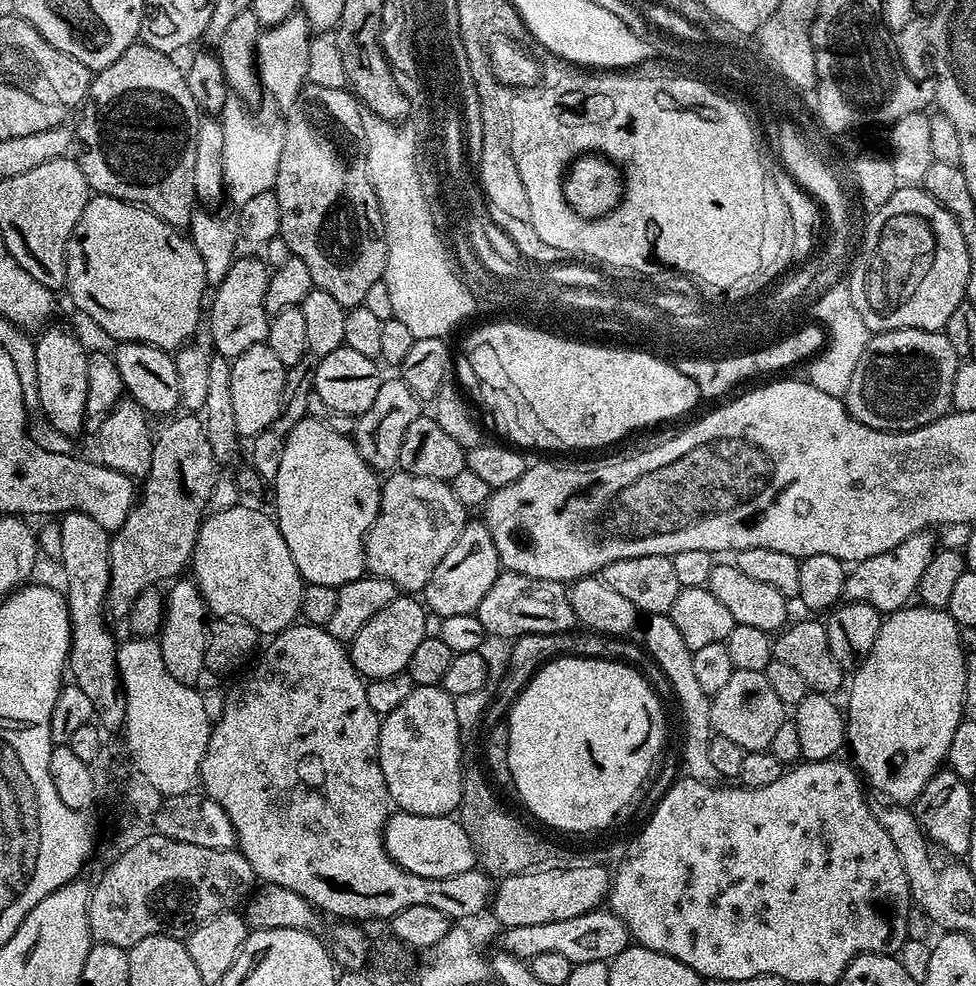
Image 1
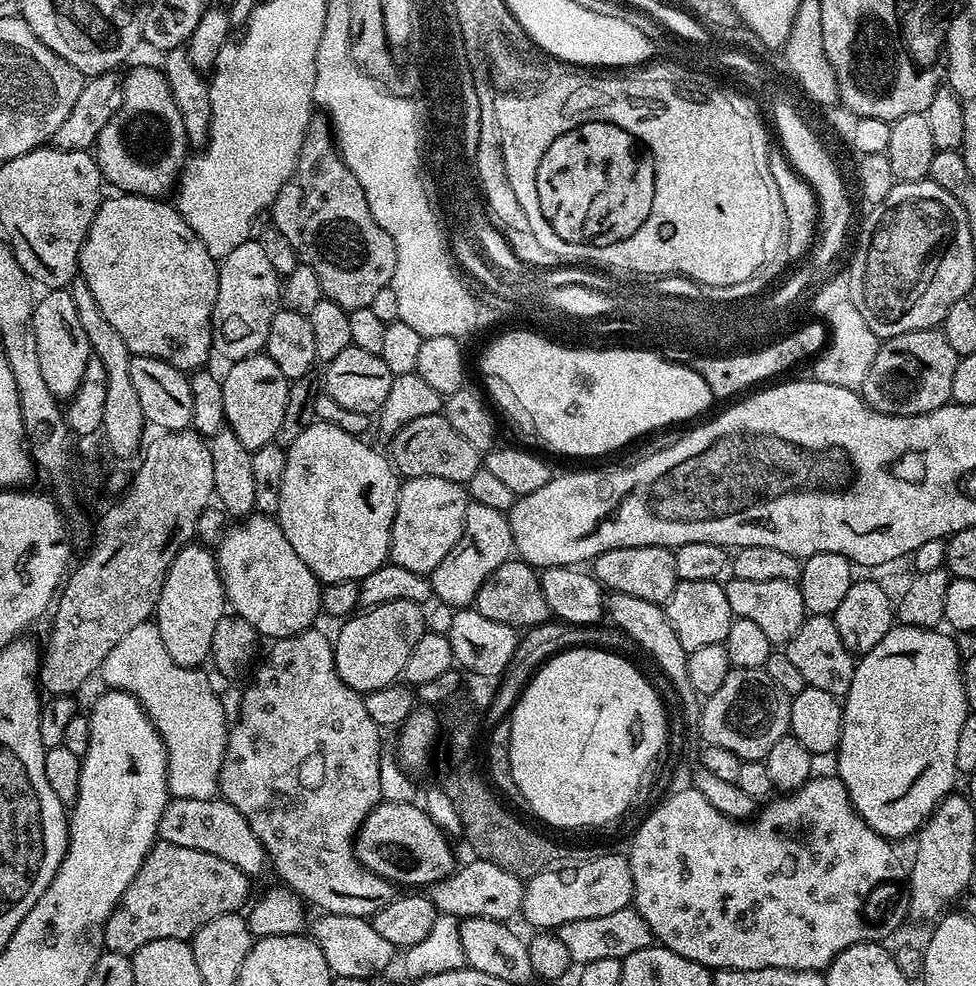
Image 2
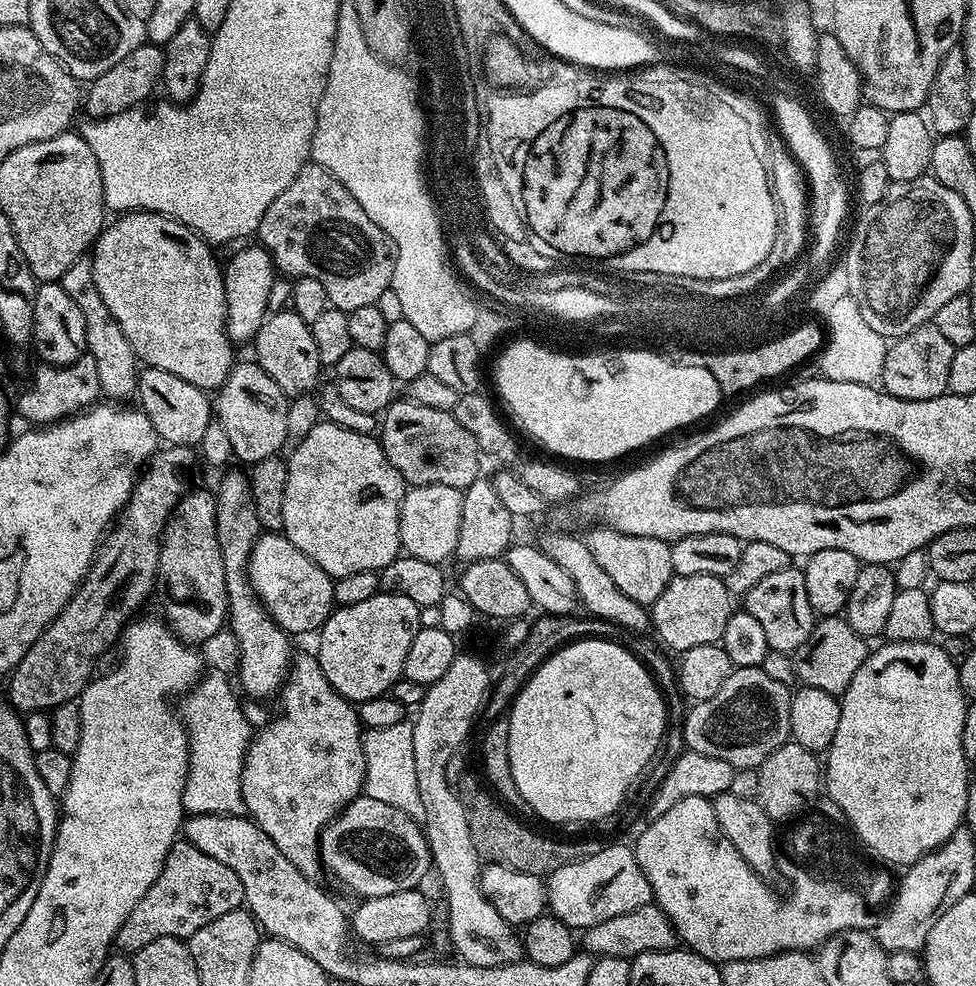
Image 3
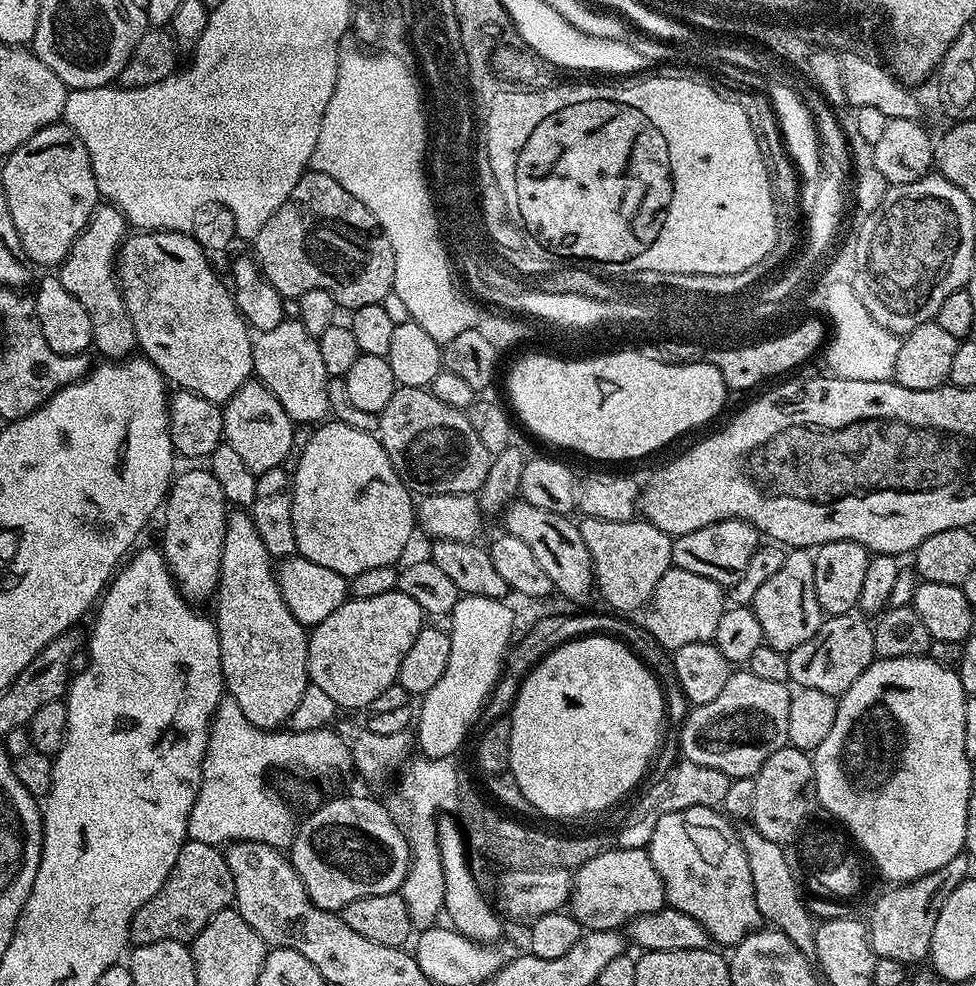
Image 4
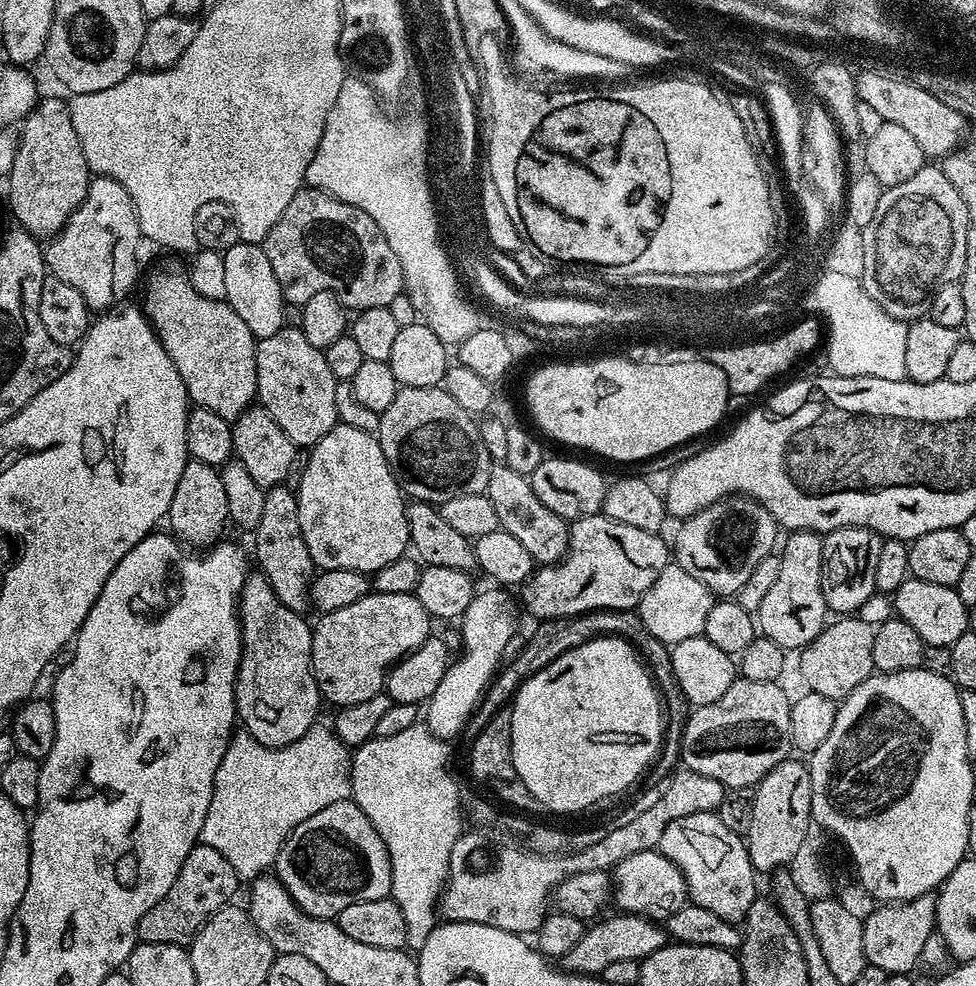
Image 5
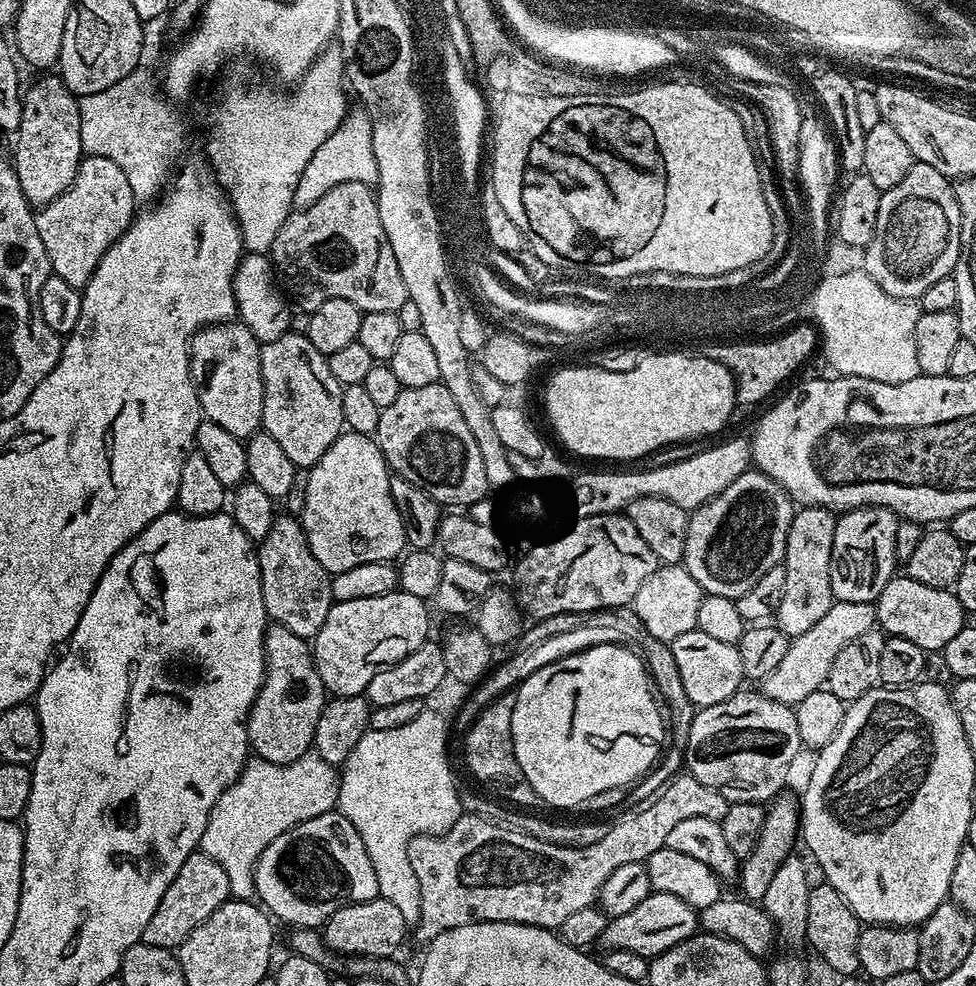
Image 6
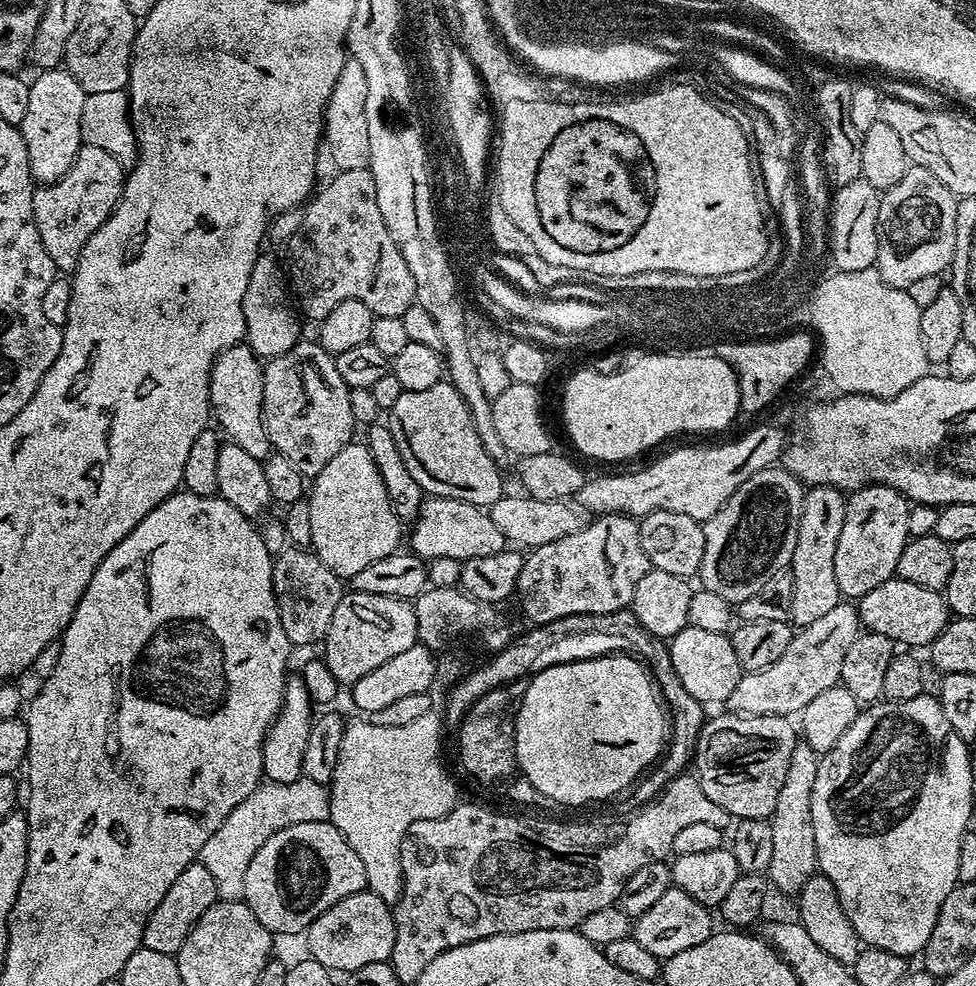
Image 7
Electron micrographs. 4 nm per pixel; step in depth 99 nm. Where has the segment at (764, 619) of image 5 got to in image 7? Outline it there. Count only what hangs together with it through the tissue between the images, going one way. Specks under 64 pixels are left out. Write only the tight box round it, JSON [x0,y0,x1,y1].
[790,484,847,629]

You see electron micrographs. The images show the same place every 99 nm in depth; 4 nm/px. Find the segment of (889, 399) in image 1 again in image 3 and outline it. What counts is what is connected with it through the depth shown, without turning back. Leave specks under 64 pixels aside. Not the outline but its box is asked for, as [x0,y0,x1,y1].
[879,322,956,400]

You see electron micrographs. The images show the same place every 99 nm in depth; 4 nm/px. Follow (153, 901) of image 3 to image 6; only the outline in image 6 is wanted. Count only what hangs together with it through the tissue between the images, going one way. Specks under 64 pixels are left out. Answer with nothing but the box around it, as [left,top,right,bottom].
[142,851,231,949]

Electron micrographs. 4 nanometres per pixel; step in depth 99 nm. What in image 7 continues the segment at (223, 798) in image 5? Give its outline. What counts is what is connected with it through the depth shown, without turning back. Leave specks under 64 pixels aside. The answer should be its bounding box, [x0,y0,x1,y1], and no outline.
[198,778,330,900]

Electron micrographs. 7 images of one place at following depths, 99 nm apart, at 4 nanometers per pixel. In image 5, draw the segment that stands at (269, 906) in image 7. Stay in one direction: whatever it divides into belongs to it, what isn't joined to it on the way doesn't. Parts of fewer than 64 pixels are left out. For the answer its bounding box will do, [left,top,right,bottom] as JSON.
[274,798,392,920]

